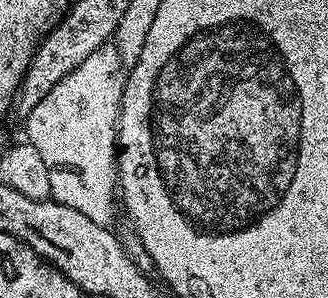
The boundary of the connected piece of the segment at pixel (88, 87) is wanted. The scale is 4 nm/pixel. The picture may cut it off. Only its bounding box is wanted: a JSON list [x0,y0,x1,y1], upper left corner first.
[24,44,123,226]

